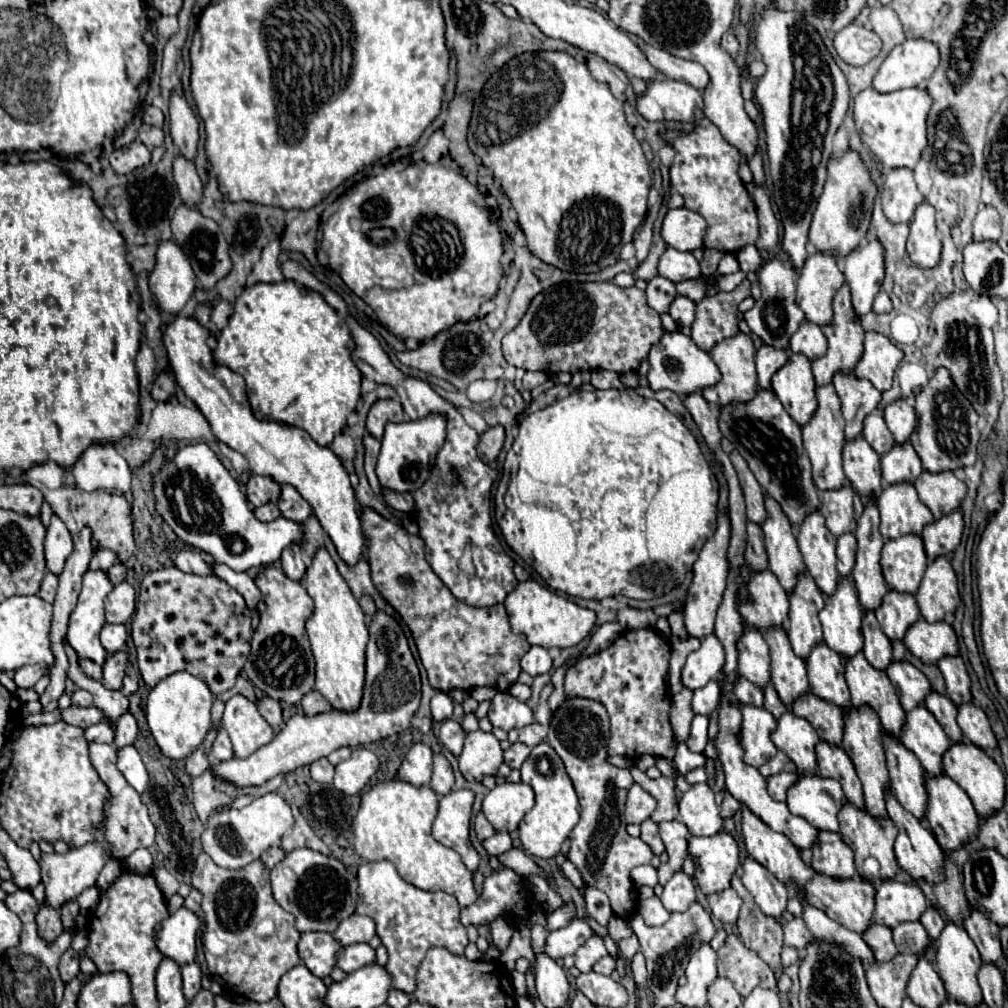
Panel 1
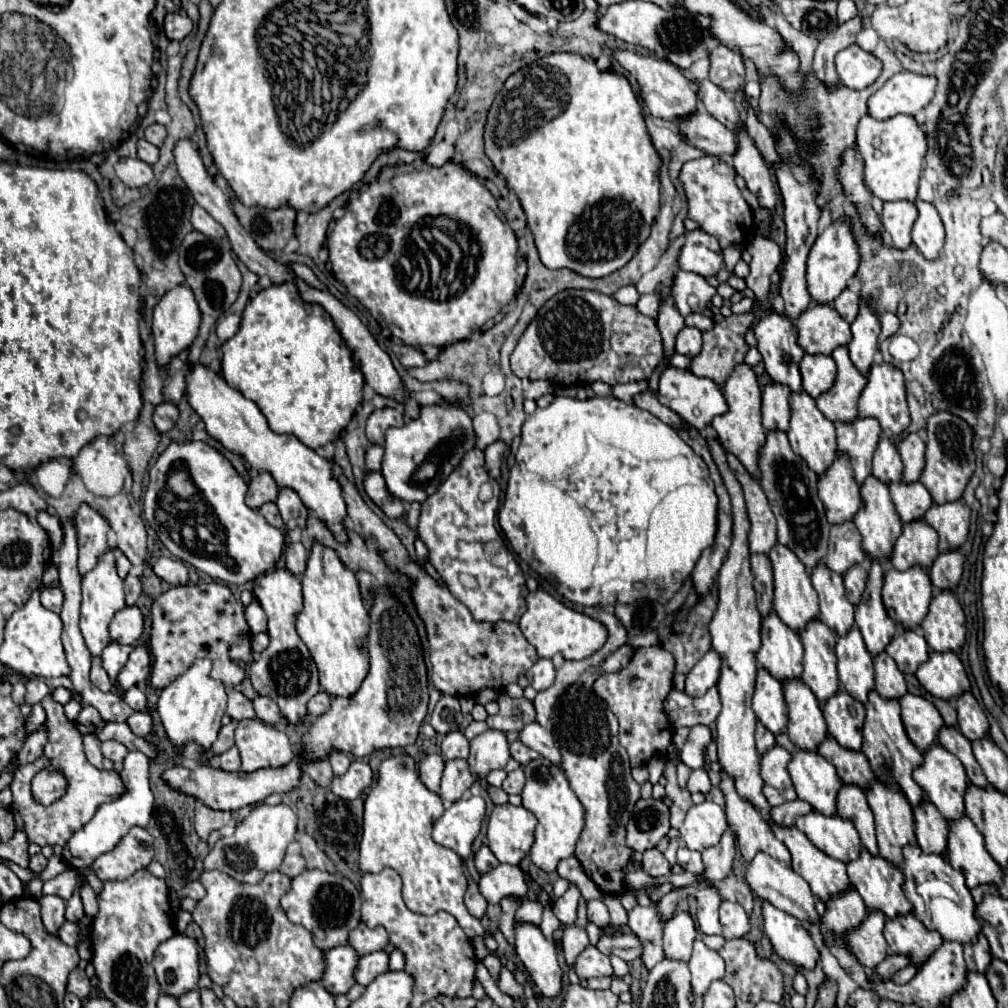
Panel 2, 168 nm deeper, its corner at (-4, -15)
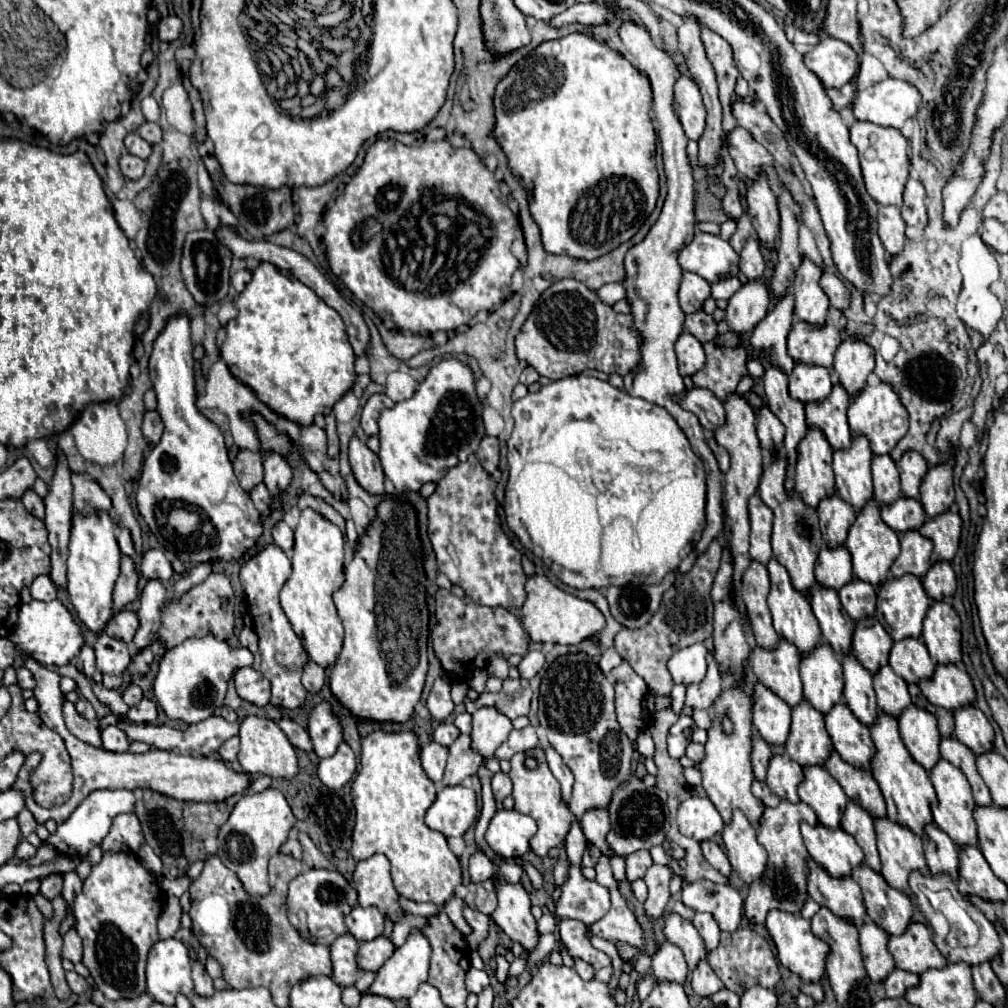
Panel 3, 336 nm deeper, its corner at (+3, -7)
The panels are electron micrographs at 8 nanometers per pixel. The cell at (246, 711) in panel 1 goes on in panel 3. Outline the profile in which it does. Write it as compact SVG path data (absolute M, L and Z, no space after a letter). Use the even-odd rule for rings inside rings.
M248 715L244 717L240 725L240 755L238 761L242 763L244 771L250 775L268 775L276 779L294 779L298 775L298 757L294 755L294 747L288 741L288 737L282 733L282 729L266 719L266 717L256 717Z

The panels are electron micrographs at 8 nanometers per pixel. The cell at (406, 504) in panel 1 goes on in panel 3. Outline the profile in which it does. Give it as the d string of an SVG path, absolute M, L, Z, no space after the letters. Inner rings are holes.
M352 435L350 439L350 465L354 471L356 481L370 493L370 495L384 495L384 471L380 467L380 459L372 453L366 443Z

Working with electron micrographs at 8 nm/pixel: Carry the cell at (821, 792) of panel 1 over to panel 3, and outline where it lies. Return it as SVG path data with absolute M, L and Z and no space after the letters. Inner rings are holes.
M802 823L802 837L810 857L830 877L850 877L854 867L864 863L864 853L844 829L828 829L824 825L810 827Z

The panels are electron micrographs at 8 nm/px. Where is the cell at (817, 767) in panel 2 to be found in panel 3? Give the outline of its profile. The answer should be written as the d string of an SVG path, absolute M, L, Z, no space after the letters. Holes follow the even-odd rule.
M804 767L804 783L798 789L800 799L808 803L824 827L838 829L848 797L838 781L824 767Z

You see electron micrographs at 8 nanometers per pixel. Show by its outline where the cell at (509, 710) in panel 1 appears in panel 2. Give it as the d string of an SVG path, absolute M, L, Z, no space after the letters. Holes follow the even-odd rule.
M527 723L521 731L519 731L519 741L531 749L535 749L537 753L541 753L543 757L551 759L555 765L561 767L561 755L555 747L555 741L553 741L553 735L543 729L539 723Z

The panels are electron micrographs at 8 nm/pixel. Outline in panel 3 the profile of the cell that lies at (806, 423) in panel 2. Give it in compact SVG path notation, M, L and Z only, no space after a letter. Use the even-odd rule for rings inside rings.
M808 429L806 439L800 443L800 459L796 465L796 491L808 507L818 507L818 503L834 495L834 471L832 471L832 447L816 429Z

